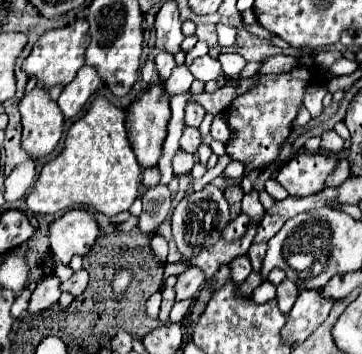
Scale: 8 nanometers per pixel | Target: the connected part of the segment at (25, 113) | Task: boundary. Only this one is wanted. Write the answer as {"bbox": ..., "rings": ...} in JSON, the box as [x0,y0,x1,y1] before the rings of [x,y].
{"bbox":[19,86,63,158],"rings":[[[35,86],[21,98],[19,112],[23,124],[23,148],[31,158],[51,154],[63,134],[63,114],[55,100],[51,100],[49,92]]]}

